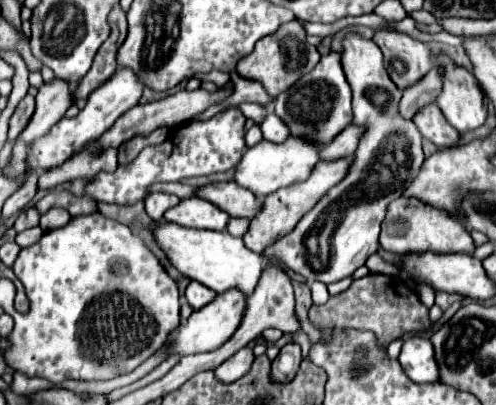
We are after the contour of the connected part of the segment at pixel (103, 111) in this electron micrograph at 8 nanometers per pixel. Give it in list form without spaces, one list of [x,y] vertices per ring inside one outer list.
[[[119,67],[109,81],[105,81],[101,87],[97,87],[89,97],[87,105],[75,115],[75,117],[63,117],[59,123],[55,123],[45,139],[37,139],[33,143],[33,151],[29,151],[29,167],[33,169],[51,169],[63,165],[75,151],[79,151],[83,145],[87,145],[93,139],[99,139],[127,109],[135,107],[143,93],[143,83],[129,71],[127,67]]]

